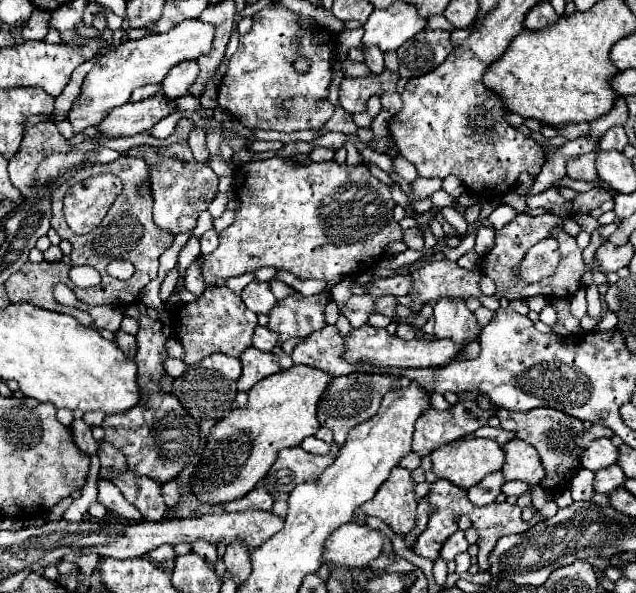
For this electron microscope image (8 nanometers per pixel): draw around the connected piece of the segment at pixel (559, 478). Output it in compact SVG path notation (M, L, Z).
M501 408L501 410L497 410L497 418L505 430L515 432L517 438L525 440L539 452L543 466L547 470L547 476L541 486L547 490L565 488L569 484L569 480L575 476L575 472L581 470L581 454L593 438L601 438L601 436L611 438L613 436L613 432L601 424L593 424L591 430L585 432L581 420L577 420L565 412L553 410L553 408L533 408L529 412L509 412L509 410Z

